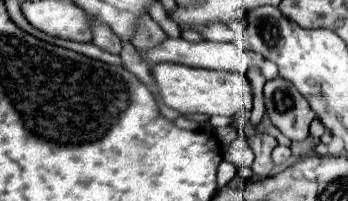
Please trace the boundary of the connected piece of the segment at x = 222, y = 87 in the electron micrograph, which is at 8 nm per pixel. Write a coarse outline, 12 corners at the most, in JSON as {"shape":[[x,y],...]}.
{"shape":[[162,62],[162,104],[182,116],[248,116],[242,74]]}

